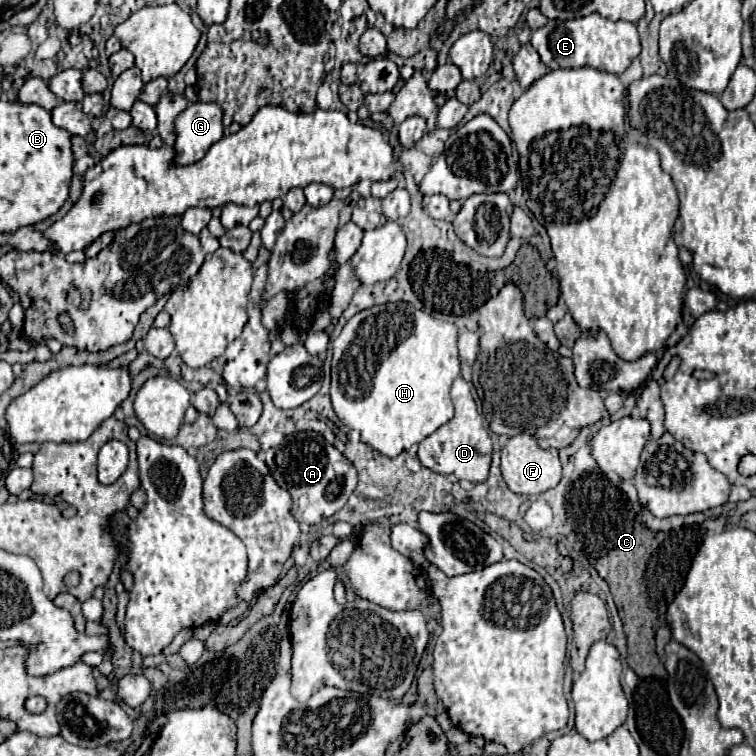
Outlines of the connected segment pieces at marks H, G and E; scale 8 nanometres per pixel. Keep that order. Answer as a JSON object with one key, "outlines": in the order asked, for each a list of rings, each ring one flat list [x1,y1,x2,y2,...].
{"outlines":[[[386,303,356,313,334,339,332,357,332,405,338,419,360,431,366,445,386,457,396,457,432,435,454,415,450,385,460,375,460,359,456,349,456,325,440,321,408,303]],[[190,103,176,119,176,163,200,161,208,149,224,137,222,109,218,103]],[[596,13,570,21,548,21,544,27,532,33,530,43,538,51,540,59,548,69,590,65,594,69,620,75,630,65,630,61,640,53,640,37,634,23,608,21]]]}

